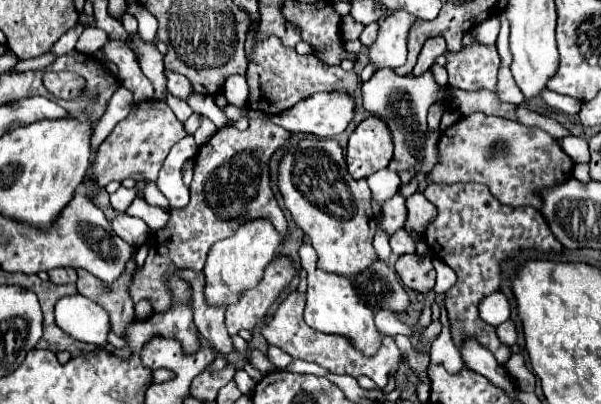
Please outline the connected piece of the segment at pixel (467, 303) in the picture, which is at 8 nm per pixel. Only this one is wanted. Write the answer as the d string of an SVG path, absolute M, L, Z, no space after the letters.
M430 184L424 190L424 196L438 208L436 220L428 226L424 234L424 242L436 258L444 260L458 274L456 286L446 292L446 310L452 324L452 338L456 346L460 346L464 334L472 334L478 342L484 342L484 346L492 350L500 364L506 364L512 356L512 350L510 346L498 340L496 326L490 326L484 320L480 320L478 304L484 296L500 290L500 264L504 260L510 260L520 250L562 254L564 246L556 242L556 236L550 232L548 222L536 208L506 206L498 198L494 198L486 186Z

